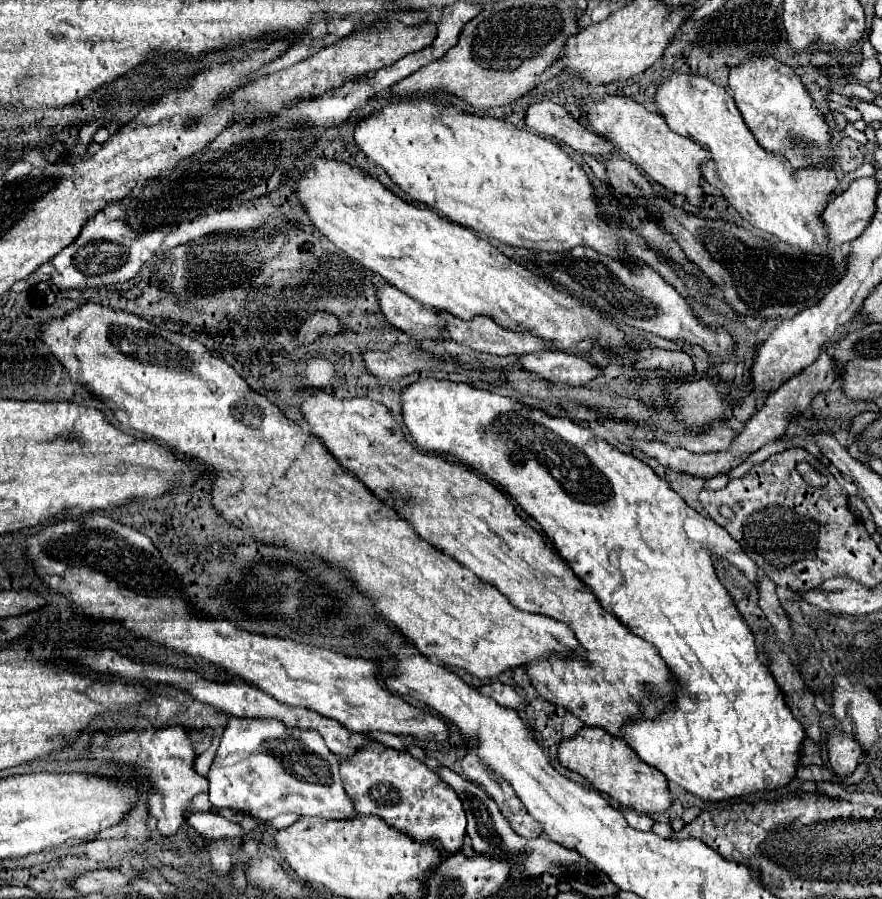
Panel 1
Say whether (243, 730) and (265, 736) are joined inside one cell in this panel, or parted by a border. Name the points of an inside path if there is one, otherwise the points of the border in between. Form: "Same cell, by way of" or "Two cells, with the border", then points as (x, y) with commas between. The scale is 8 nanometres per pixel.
Same cell, by way of (254, 735)

